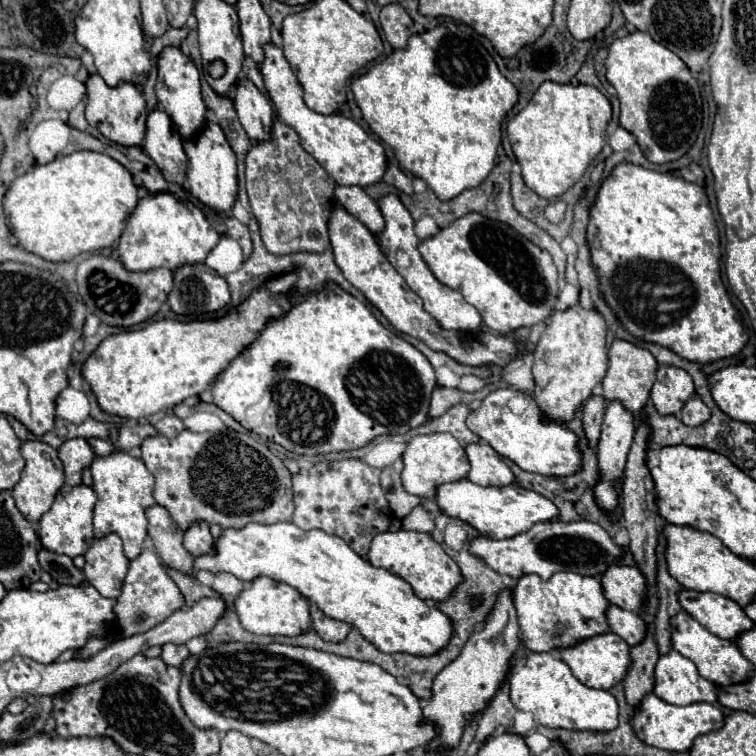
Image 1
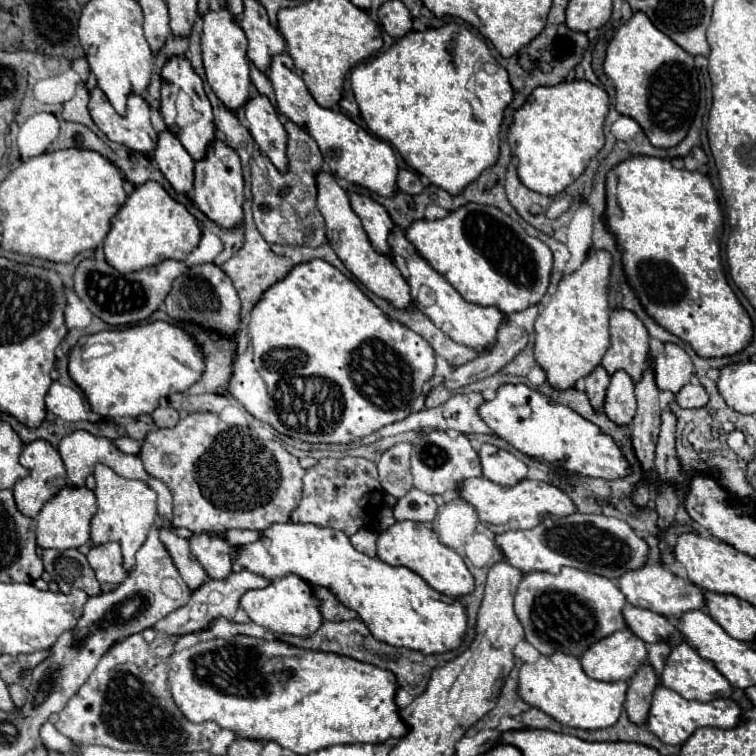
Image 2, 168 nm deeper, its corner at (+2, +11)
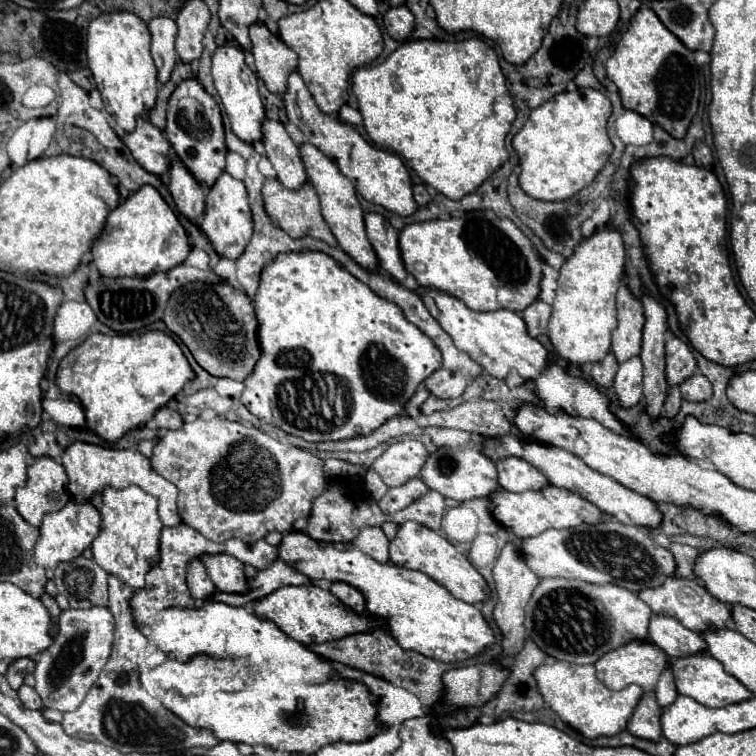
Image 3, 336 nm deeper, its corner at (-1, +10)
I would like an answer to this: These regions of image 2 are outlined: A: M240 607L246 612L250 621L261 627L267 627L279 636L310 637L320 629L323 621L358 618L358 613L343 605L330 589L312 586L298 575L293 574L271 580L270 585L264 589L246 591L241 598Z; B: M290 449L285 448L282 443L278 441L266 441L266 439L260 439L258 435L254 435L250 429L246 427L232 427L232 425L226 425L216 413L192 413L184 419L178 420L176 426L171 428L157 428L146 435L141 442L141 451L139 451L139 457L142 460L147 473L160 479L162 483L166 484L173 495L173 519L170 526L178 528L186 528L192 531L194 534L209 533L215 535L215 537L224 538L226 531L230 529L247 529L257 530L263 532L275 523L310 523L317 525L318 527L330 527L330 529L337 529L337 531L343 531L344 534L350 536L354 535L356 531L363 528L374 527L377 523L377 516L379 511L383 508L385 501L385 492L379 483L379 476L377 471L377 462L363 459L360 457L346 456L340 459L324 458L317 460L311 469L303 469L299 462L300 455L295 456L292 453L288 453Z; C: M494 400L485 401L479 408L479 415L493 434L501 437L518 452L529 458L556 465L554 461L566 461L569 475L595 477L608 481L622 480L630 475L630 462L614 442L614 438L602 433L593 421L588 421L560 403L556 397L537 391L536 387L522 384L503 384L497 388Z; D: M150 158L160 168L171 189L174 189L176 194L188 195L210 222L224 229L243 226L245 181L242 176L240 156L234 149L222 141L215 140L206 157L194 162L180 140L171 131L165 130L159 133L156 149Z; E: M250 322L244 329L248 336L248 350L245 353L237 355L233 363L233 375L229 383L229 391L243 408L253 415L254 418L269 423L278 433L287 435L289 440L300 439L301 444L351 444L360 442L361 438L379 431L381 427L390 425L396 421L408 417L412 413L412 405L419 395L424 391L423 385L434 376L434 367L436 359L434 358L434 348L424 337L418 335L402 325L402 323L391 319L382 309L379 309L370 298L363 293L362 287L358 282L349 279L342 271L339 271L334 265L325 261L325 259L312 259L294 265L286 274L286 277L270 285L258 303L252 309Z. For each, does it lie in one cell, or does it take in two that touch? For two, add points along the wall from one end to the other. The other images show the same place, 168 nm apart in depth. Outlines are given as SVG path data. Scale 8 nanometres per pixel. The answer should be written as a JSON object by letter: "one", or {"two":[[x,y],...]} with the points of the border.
{"A":{"two":[[313,586],[312,590],[320,601],[319,611],[323,620]]},"B":{"two":[[306,469],[302,477],[301,497],[297,507],[290,514],[291,521]]},"C":"one","D":{"two":[[195,162],[192,189],[188,195]]},"E":"one"}

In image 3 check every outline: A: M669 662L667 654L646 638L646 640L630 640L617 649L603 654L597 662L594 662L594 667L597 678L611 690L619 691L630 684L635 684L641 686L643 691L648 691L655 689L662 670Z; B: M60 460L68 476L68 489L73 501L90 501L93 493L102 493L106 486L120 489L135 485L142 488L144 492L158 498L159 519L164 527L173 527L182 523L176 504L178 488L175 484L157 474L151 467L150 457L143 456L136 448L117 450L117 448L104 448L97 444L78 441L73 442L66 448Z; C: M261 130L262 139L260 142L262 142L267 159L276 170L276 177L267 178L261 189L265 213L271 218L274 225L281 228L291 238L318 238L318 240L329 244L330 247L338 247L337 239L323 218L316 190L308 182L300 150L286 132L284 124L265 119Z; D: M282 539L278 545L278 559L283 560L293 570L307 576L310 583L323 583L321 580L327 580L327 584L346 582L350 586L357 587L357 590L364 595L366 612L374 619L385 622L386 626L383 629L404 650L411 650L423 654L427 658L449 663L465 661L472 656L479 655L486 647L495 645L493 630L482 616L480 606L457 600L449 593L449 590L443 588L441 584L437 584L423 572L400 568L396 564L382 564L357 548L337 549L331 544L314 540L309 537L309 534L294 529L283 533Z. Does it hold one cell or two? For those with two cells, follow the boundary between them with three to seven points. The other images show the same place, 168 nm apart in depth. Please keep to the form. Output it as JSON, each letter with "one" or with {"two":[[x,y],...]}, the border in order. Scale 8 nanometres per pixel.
{"A":"one","B":"one","C":{"two":[[275,178],[290,189],[296,189],[307,181]]},"D":"one"}

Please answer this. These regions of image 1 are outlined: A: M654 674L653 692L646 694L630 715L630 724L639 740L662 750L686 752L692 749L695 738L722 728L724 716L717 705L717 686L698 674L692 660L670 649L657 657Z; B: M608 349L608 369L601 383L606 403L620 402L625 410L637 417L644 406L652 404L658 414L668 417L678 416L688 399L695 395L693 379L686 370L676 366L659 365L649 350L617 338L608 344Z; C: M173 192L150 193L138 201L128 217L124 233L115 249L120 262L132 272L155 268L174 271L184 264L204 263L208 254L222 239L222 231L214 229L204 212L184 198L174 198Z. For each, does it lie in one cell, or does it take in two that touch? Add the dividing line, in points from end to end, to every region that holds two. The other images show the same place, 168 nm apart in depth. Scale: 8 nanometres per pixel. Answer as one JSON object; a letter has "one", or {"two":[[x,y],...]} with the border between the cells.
{"A":{"two":[[652,692],[665,701],[678,705],[686,705],[693,701],[716,703]]},"B":{"two":[[659,365],[649,392],[650,403]]},"C":"one"}

